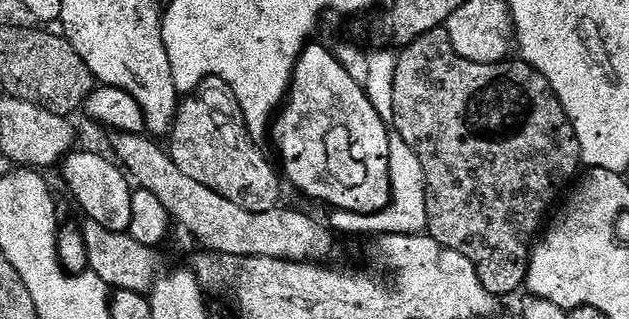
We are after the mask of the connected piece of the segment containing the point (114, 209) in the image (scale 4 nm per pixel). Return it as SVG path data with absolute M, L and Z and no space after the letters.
M75 150L62 161L61 170L70 192L88 219L111 233L129 231L134 210L134 189L127 184L125 172L120 167L108 163L97 154Z

